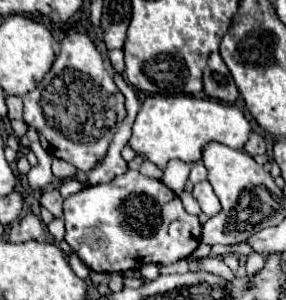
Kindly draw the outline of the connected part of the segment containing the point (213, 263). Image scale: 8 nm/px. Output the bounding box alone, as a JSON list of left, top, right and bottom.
[200,257,235,282]

